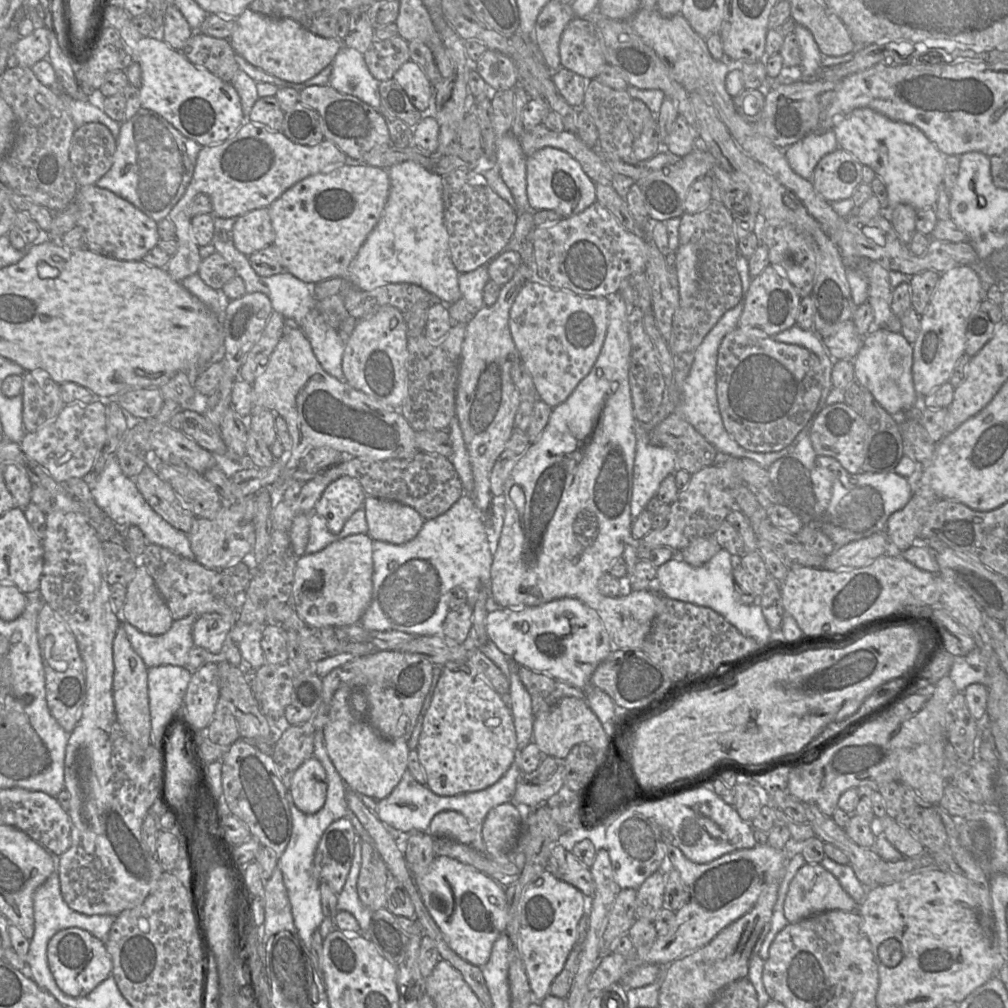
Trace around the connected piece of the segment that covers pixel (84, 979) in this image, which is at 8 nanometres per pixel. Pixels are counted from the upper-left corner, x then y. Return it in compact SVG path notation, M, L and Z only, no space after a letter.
M66 928L49 941L48 964L59 988L69 996L83 997L91 993L113 971L113 962L105 943L81 928Z

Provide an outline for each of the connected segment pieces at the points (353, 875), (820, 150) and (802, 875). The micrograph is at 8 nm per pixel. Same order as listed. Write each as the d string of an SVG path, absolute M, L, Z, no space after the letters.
M356 838L351 868L343 890L338 895L337 912L348 911L358 921L361 933L367 932L372 919L373 911L367 908L360 900L357 891L357 881L361 868L361 841Z
M823 129L808 133L801 140L785 148L784 154L791 169L811 181L820 159L837 148L834 131Z
M805 863L789 884L784 901L784 916L788 923L794 923L808 916L831 910L857 912L858 906L859 904L842 888L835 876L820 863Z

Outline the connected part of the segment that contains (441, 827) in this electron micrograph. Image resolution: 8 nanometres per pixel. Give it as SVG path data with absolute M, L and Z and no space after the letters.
M443 811L435 815L427 833L434 838L449 838L464 845L470 845L474 839L468 820L456 811Z

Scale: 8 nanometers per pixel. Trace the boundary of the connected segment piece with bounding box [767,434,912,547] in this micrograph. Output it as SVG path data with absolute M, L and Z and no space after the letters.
M809 434L790 453L773 462L767 470L777 494L777 504L788 507L798 515L804 527L822 531L832 540L835 547L884 532L889 516L904 508L912 497L912 489L903 476L894 472L860 471L850 474L835 458L816 453Z

